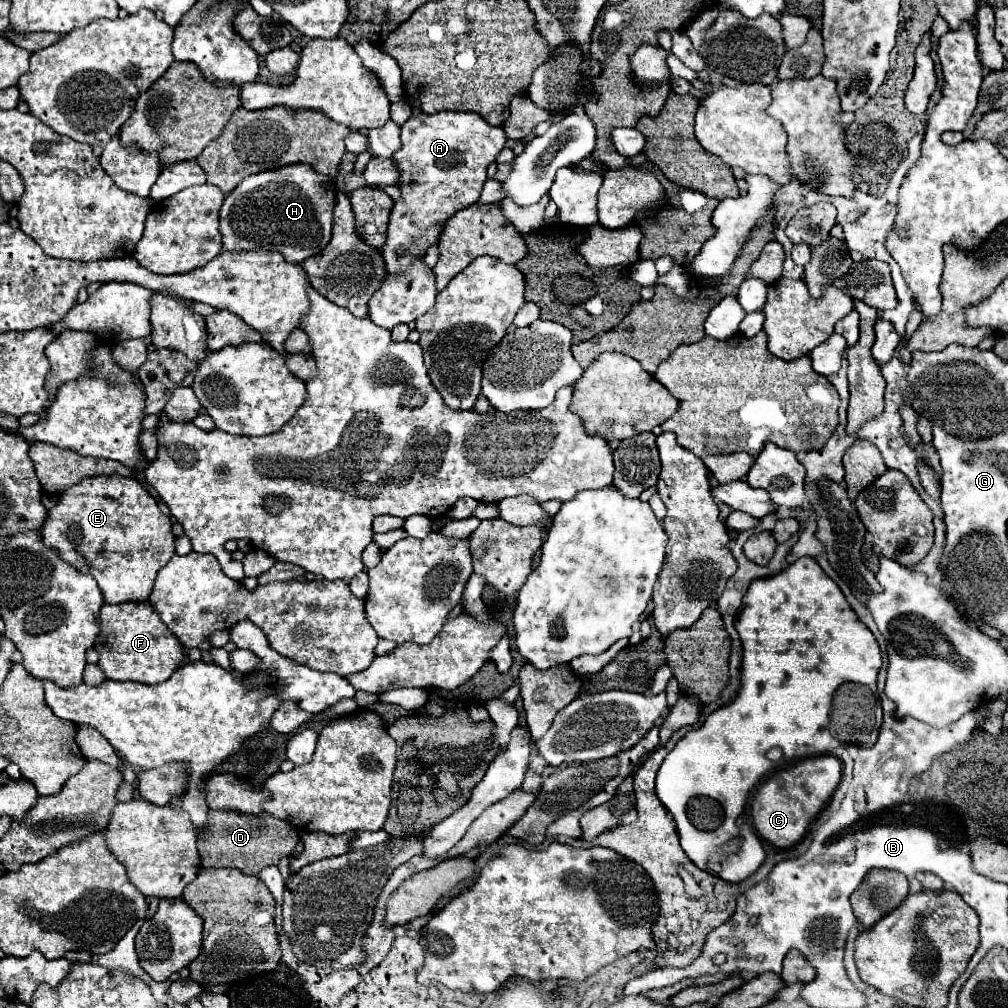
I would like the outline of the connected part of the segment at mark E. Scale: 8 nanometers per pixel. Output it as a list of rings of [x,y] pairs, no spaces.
[[[91,477],[69,487],[49,511],[47,521],[41,531],[43,543],[59,553],[59,557],[75,567],[77,571],[91,575],[105,597],[105,603],[125,603],[125,601],[147,601],[153,589],[157,571],[167,565],[175,555],[175,535],[171,533],[171,519],[161,513],[155,497],[133,477]]]

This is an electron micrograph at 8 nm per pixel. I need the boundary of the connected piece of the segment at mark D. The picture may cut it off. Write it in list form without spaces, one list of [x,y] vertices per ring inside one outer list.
[[[209,811],[209,827],[197,839],[197,849],[203,867],[233,867],[249,875],[261,873],[267,865],[277,865],[281,857],[291,857],[299,841],[297,831],[289,821],[277,821],[271,815],[243,815],[233,811]]]

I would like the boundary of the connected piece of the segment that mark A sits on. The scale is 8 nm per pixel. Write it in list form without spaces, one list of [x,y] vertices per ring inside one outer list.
[[[439,111],[433,115],[413,113],[405,121],[405,125],[401,127],[401,147],[395,151],[395,157],[391,157],[401,173],[397,181],[401,197],[393,203],[387,225],[387,241],[383,245],[383,257],[389,273],[401,273],[407,265],[411,265],[411,261],[423,257],[427,249],[439,241],[439,235],[447,219],[453,217],[463,207],[477,203],[487,181],[487,167],[497,159],[505,143],[507,137],[503,129],[489,125],[477,113],[463,111]]]

